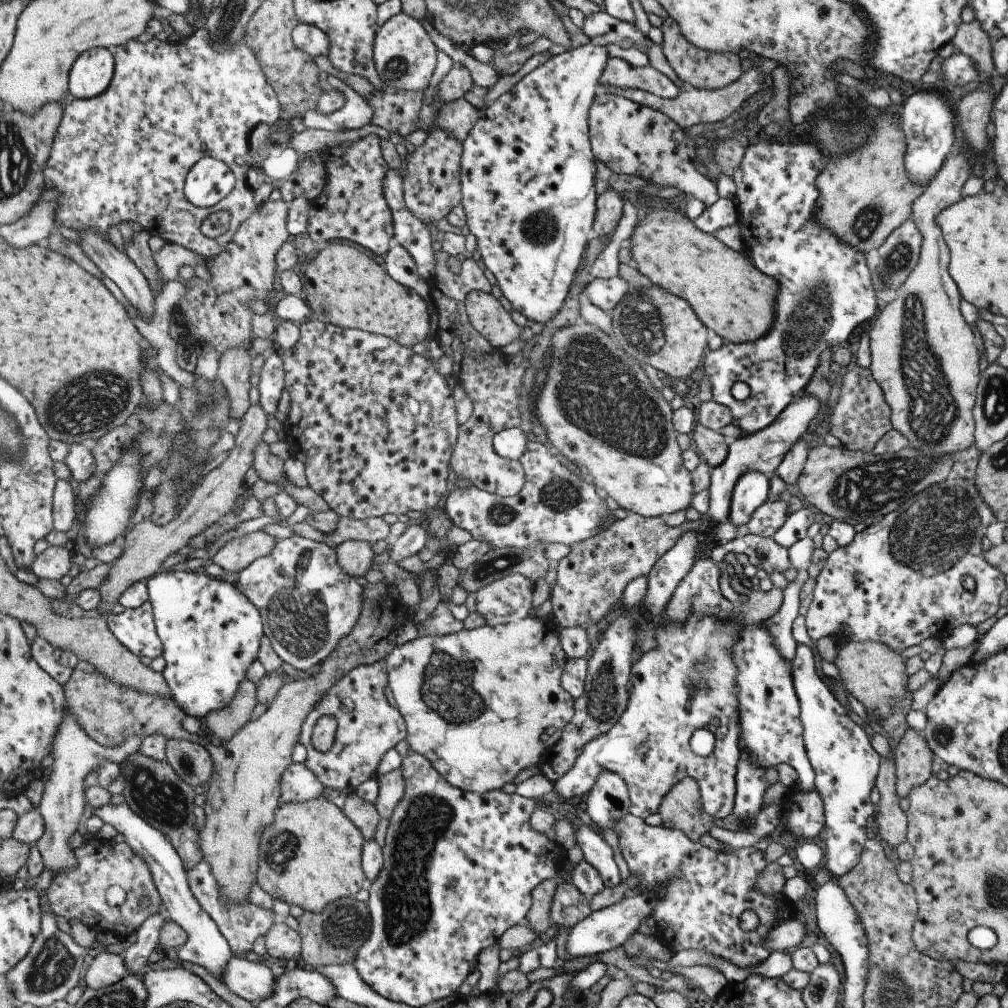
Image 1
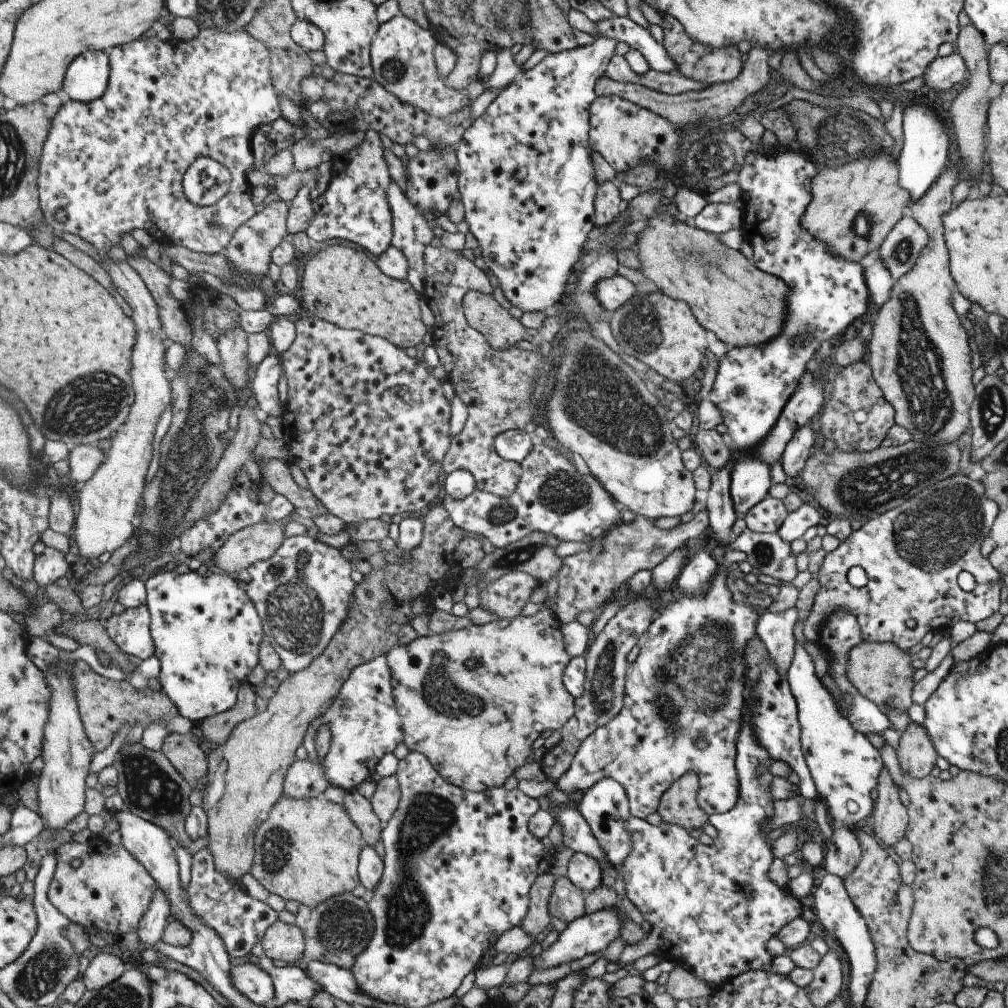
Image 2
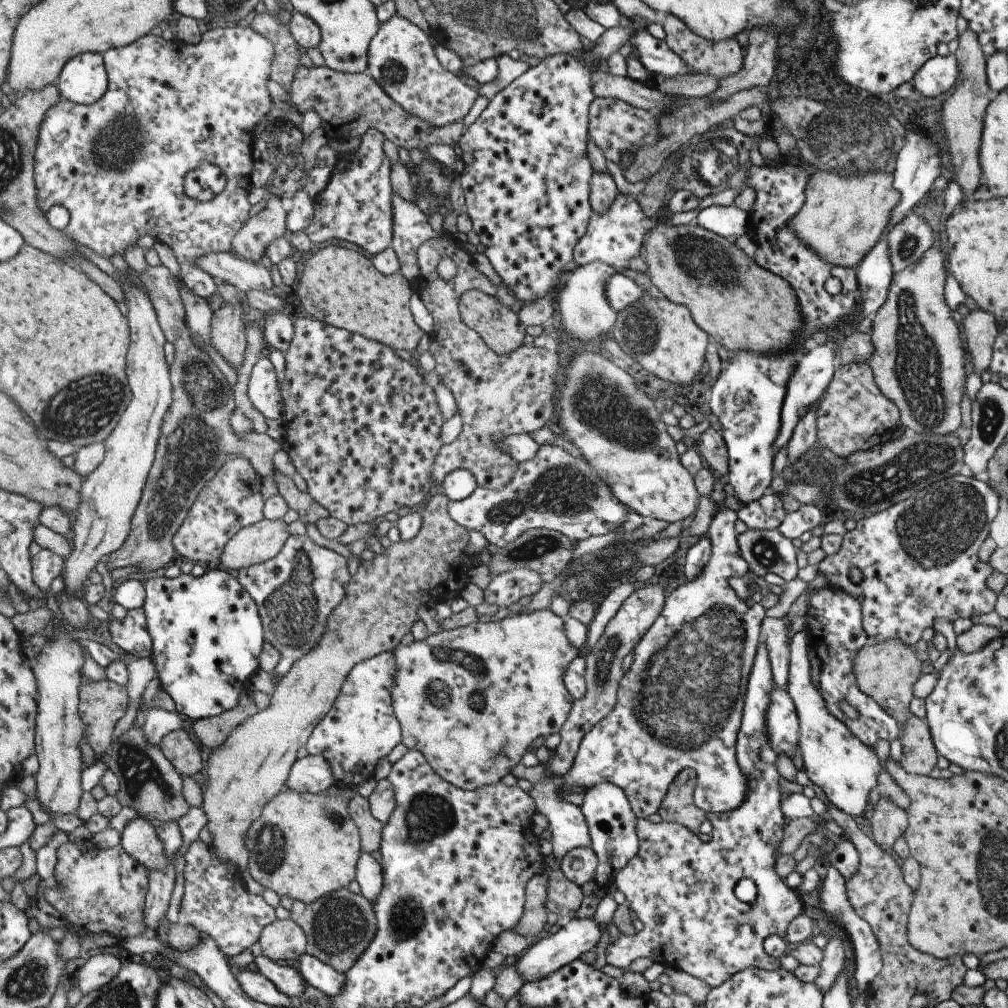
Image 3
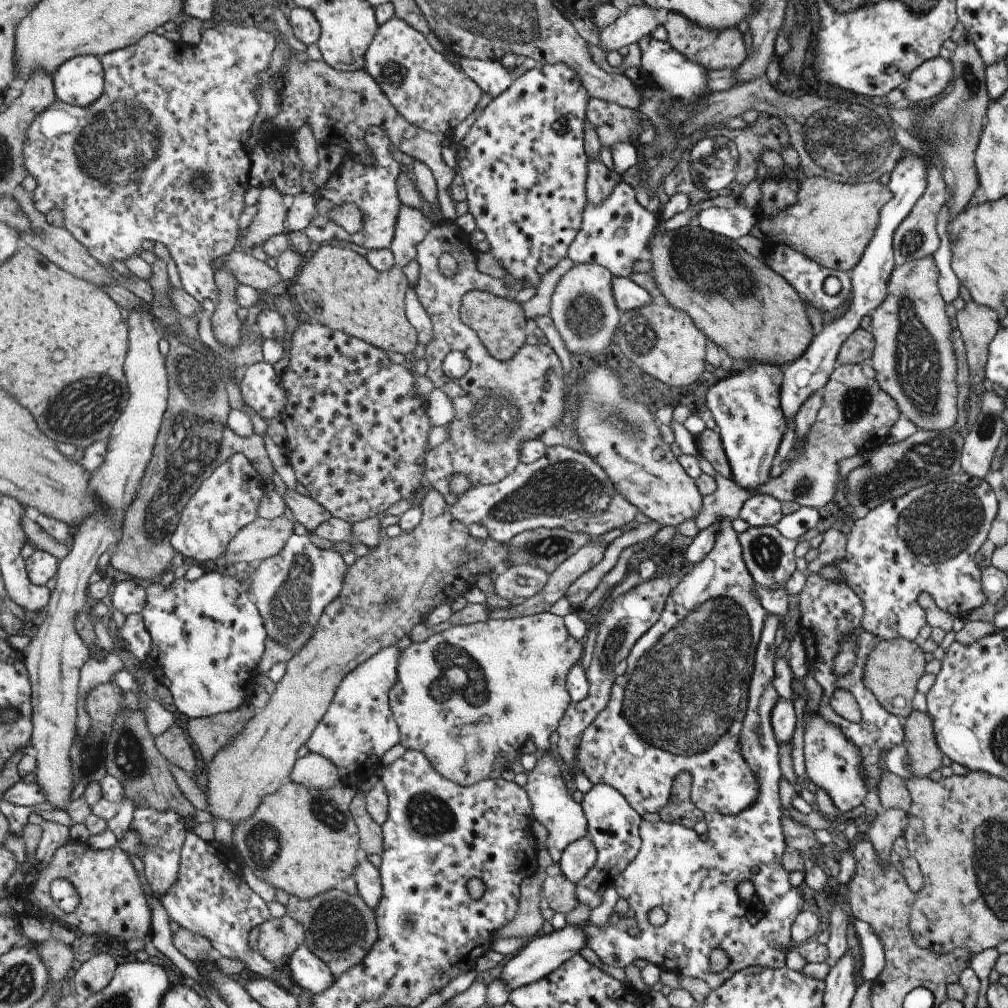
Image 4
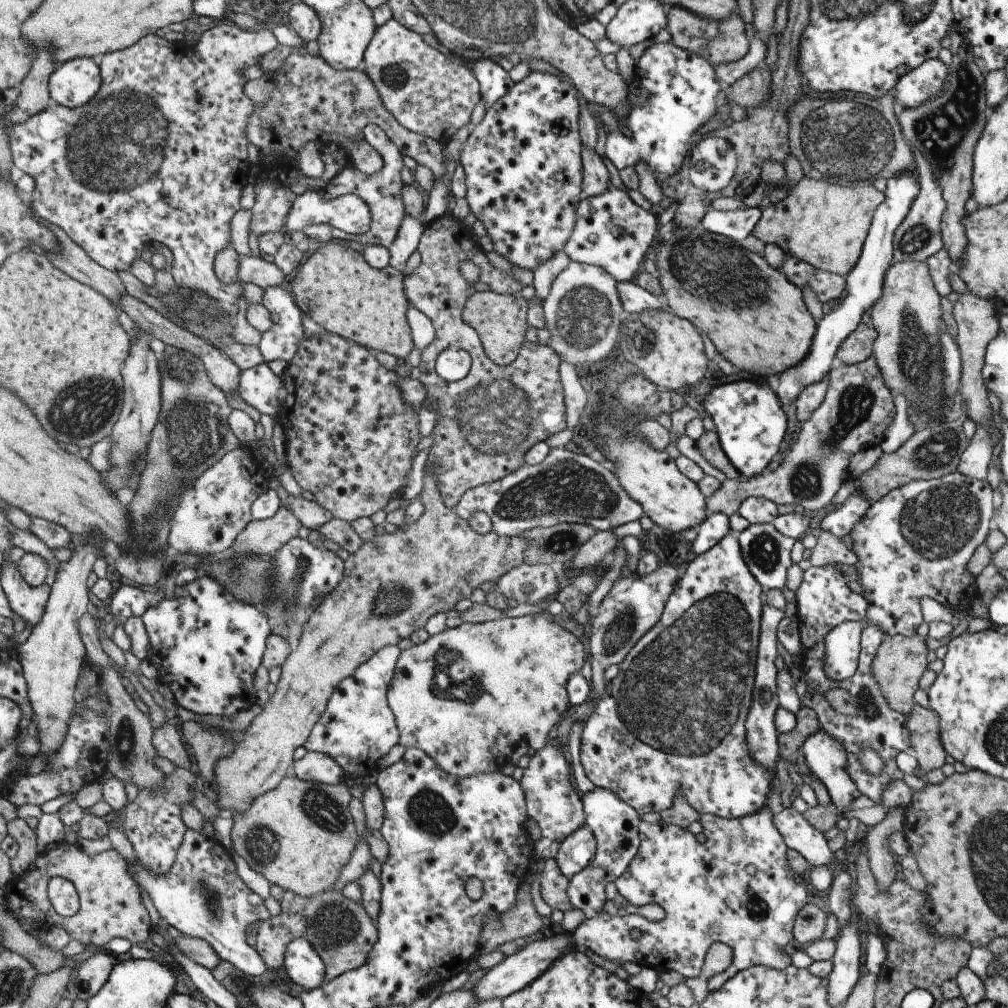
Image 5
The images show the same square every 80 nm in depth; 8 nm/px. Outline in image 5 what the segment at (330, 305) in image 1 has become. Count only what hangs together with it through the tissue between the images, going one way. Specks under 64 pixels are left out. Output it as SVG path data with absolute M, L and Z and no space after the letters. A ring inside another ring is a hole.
M337 242L325 243L300 266L292 279L292 293L305 315L333 334L357 341L367 348L383 351L398 358L407 356L416 348L412 328L408 321L408 308L411 304L406 294L403 271L391 265L384 269L373 268L363 253L345 248Z

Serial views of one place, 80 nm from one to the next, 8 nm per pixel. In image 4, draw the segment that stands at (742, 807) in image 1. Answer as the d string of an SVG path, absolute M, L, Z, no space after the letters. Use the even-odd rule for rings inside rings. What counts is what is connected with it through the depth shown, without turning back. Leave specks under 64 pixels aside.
M772 614L767 615L762 624L746 694L746 709L738 736L741 756L752 770L752 775L756 777L758 790L756 799L753 804L736 815L706 813L703 819L707 825L707 840L703 840L703 842L693 829L685 828L679 823L666 823L661 820L649 823L641 819L638 826L640 836L638 854L612 882L618 896L625 899L628 907L634 911L633 918L619 918L615 926L607 923L604 928L596 928L587 922L582 928L586 934L586 946L593 950L603 964L625 968L627 965L631 965L633 960L647 960L663 971L670 970L677 975L701 979L710 990L717 988L730 976L745 967L778 969L784 966L785 950L791 941L791 924L801 912L804 899L801 897L801 892L789 884L787 881L789 873L780 865L780 858L786 846L780 823L781 804L777 795L780 756L770 725L771 709L779 699L772 681L777 624L777 618ZM742 880L752 882L753 900L743 902L737 897L735 887ZM655 906L659 906L666 914L667 919L660 926L653 926L647 921L647 912ZM629 926L638 927L639 934L637 936L627 935ZM713 949L721 949L729 959L728 965L721 972L710 971L708 958Z

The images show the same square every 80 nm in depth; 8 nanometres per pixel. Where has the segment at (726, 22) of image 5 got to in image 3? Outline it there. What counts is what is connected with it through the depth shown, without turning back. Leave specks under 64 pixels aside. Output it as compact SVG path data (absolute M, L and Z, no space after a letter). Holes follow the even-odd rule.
M665 15L661 26L664 30L664 41L669 50L674 52L693 73L709 75L714 79L724 79L739 72L743 54L741 54L741 47L734 38L716 43L702 39L700 36L694 35L681 20L673 15Z

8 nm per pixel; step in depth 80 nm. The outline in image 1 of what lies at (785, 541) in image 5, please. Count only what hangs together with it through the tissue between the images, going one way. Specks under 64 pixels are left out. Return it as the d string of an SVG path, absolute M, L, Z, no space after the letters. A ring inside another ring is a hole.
M749 533L721 544L715 543L709 554L707 548L701 554L714 563L728 560L732 554L739 553L745 554L748 563L763 570L766 576L772 572L783 574L790 568L786 548L779 546L771 537L760 537Z

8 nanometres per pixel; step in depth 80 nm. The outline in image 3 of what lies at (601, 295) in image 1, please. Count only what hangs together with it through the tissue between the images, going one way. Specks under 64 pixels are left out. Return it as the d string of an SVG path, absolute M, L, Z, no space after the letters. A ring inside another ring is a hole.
M614 272L604 284L605 300L615 312L633 304L642 293L642 290L621 272Z

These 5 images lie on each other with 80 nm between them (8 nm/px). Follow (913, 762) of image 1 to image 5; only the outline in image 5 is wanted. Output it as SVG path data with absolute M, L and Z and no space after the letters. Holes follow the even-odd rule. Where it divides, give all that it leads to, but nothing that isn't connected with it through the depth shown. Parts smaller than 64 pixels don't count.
M914 703L912 712L906 715L906 729L909 735L909 750L916 759L916 768L923 775L920 778L924 779L925 773L929 770L937 770L945 764L945 752L943 750L939 735L938 735L938 716L931 709L925 709Z

